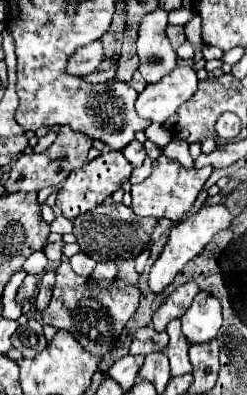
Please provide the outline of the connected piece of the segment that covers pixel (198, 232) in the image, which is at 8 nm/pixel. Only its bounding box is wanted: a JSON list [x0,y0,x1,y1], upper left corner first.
[149,205,231,293]

